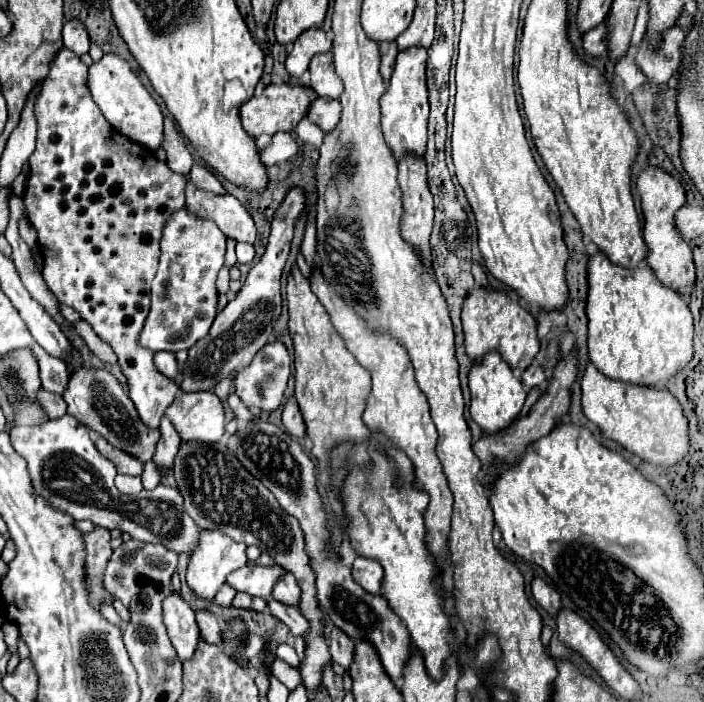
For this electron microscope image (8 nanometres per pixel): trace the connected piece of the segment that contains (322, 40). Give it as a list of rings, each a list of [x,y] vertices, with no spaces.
[[[313,27],[313,29],[301,33],[299,39],[293,43],[293,47],[287,55],[287,61],[285,61],[289,75],[291,77],[303,75],[309,67],[311,57],[317,53],[325,53],[329,49],[331,49],[331,39],[327,37],[327,33],[323,29]]]

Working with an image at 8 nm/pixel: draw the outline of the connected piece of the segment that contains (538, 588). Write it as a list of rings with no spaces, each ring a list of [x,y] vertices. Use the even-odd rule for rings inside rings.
[[[535,577],[533,579],[533,583],[531,583],[531,593],[533,593],[533,597],[535,597],[535,601],[549,613],[549,615],[557,615],[557,611],[561,609],[561,597],[559,597],[559,593],[551,587],[551,585],[547,585],[541,577]]]

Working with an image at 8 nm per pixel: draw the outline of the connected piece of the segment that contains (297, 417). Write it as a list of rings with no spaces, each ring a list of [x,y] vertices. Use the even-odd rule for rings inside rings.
[[[287,397],[285,405],[283,405],[283,425],[287,427],[287,431],[291,435],[295,435],[299,439],[305,435],[305,421],[303,421],[303,415],[299,411],[295,397]]]

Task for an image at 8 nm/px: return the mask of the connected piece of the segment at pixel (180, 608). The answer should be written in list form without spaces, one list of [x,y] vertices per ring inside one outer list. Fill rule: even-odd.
[[[171,593],[163,603],[163,621],[169,631],[169,639],[177,649],[181,661],[189,661],[199,643],[199,627],[195,621],[195,613],[191,607],[179,597],[179,593]]]

